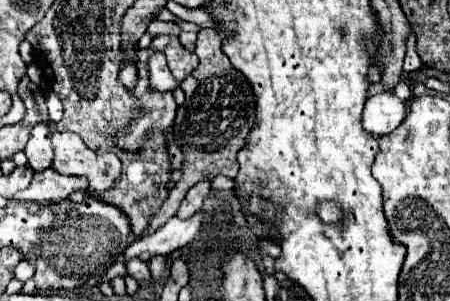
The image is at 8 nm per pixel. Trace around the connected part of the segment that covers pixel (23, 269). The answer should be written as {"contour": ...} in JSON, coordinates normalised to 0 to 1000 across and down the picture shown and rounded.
{"contour":[[[49,864],[49,870],[40,877],[40,890],[36,890],[36,924],[49,930],[49,937],[58,937],[58,930],[67,930],[71,917],[76,917],[76,877],[71,877],[71,870],[62,877],[62,864]]]}

